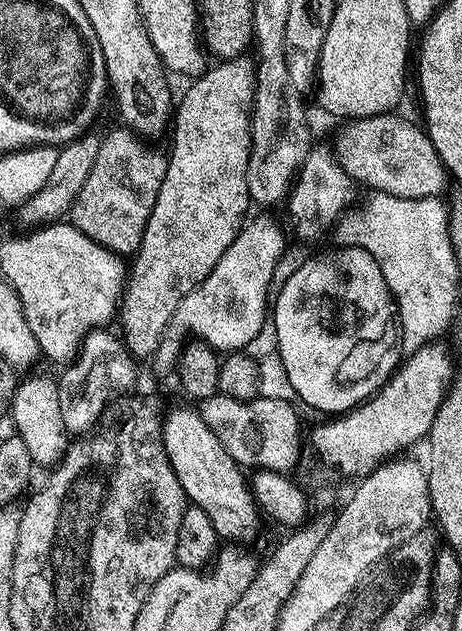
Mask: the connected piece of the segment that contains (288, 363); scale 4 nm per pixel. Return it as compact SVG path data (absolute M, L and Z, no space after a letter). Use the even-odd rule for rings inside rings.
M340 245L340 250L331 250L328 254L312 253L301 268L297 268L293 276L285 281L285 284L273 298L273 321L277 330L277 359L283 365L283 374L287 377L287 382L291 385L291 390L307 406L312 406L315 410L324 410L327 416L338 416L346 414L349 410L354 410L361 402L366 402L376 390L384 385L386 378L392 377L396 369L395 354L391 349L397 346L397 326L393 321L393 299L391 290L385 284L385 276L373 256L365 252L360 246Z

